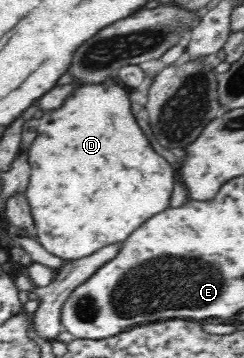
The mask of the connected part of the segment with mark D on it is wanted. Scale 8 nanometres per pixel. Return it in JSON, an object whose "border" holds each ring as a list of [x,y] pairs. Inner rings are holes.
{"border":[[[113,83],[77,87],[59,110],[39,120],[39,132],[28,148],[31,172],[24,196],[37,229],[36,240],[45,250],[66,262],[85,258],[104,246],[125,241],[153,215],[165,210],[177,182],[177,172],[165,157],[161,158],[141,128],[135,124],[129,108],[129,96]]]}

